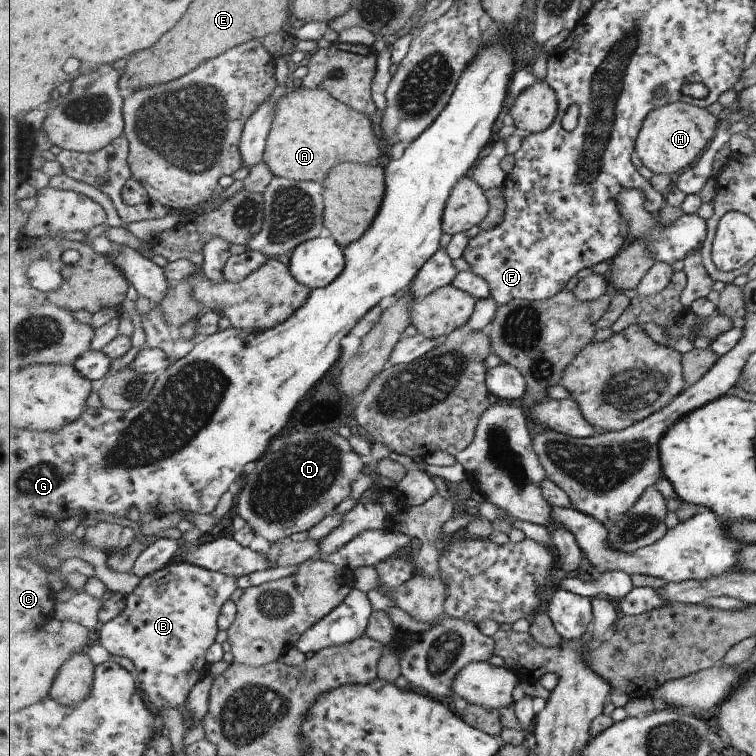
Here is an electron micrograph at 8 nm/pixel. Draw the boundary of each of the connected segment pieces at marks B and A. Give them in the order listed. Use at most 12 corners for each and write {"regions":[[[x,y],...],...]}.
{"regions":[[[169,562],[97,630],[149,710],[208,672],[236,577]],[[328,90],[276,104],[264,163],[322,183],[381,156],[369,115]]]}

